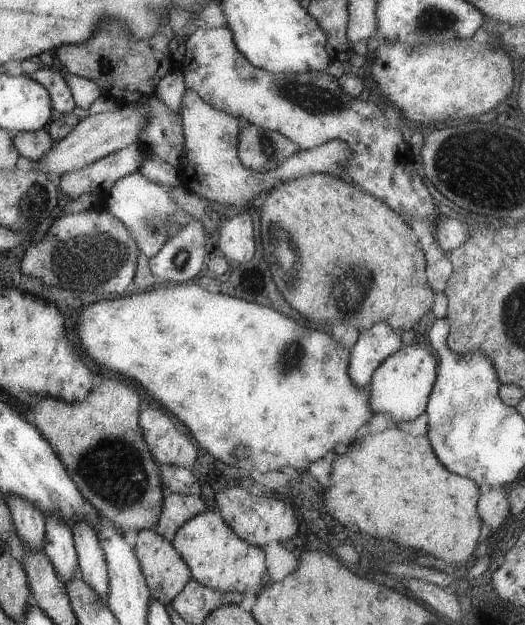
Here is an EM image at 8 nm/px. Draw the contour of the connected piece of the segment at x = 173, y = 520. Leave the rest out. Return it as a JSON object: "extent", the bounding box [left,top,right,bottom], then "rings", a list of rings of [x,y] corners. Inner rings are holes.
{"extent":[151,493,205,542],"rings":[[[171,493],[162,499],[159,517],[151,529],[170,542],[180,525],[205,509],[199,496]]]}

